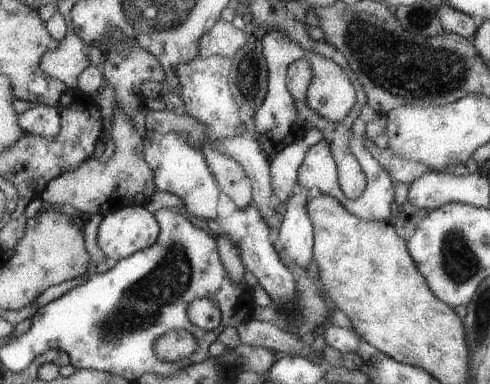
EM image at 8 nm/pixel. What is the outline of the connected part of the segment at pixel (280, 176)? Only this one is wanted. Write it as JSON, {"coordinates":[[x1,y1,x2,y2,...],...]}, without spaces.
{"coordinates":[[318,128,310,129,301,139,286,144,274,157,270,158,273,203,278,205,286,201,297,183,300,166,308,149,324,139]]}

